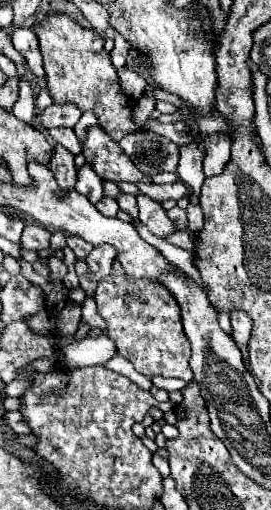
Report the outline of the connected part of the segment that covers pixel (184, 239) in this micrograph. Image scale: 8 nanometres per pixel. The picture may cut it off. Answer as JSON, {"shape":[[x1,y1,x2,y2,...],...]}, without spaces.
{"shape":[[175,232,173,236,167,237,166,241,187,250,187,252,195,250,195,238,191,232]]}

